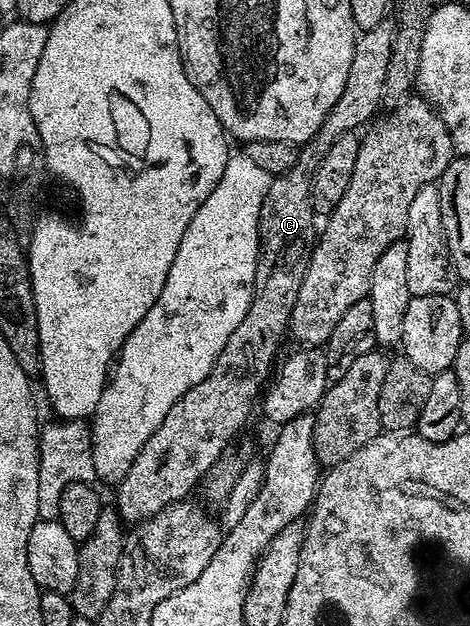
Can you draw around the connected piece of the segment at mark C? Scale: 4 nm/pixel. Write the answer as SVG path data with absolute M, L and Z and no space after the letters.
M391 19L377 23L377 27L372 29L362 30L356 36L353 63L349 63L349 79L345 83L345 91L341 91L341 99L337 99L310 141L300 148L297 163L293 163L287 173L272 176L269 191L265 191L265 203L261 203L259 258L255 294L249 311L245 319L237 323L237 331L229 335L209 375L169 407L169 415L165 415L165 419L161 419L161 427L149 435L137 459L133 459L129 475L119 482L119 494L114 504L124 522L147 521L165 507L190 498L191 488L202 482L209 467L213 467L225 447L232 445L240 436L238 433L242 431L243 424L250 419L251 408L254 405L256 408L272 376L275 352L283 341L283 333L285 337L288 332L293 303L297 303L297 291L301 291L301 283L315 249L317 210L311 202L313 175L337 139L358 130L358 125L366 126L380 112L383 93L388 92L389 55L393 55L394 38L395 23Z

